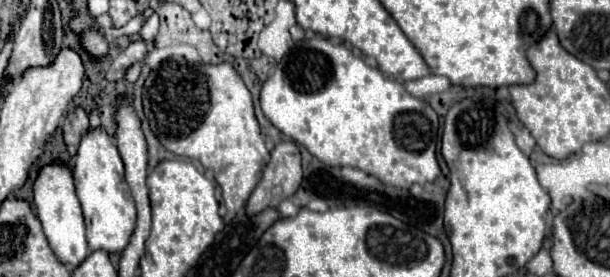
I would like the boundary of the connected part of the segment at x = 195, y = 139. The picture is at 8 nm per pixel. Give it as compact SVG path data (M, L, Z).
M167 60L167 62L161 62L161 66L157 70L153 70L149 74L149 78L145 80L145 88L143 88L143 108L145 108L145 116L149 120L149 126L153 130L153 134L157 136L157 140L173 154L177 156L185 156L185 158L193 158L193 160L199 160L203 164L203 168L207 170L213 170L215 172L215 180L217 184L221 186L223 190L223 200L225 200L225 206L227 206L227 220L231 220L241 208L245 208L247 204L247 198L251 196L253 188L257 186L259 178L261 178L261 166L263 166L263 160L267 164L269 160L269 150L261 138L261 130L259 130L259 124L257 124L257 118L255 118L255 112L253 112L253 98L251 98L251 92L247 90L247 86L243 84L241 76L235 72L235 68L227 62L223 64L217 64L217 66L211 66L211 64L187 64L187 62L177 62L177 60Z

